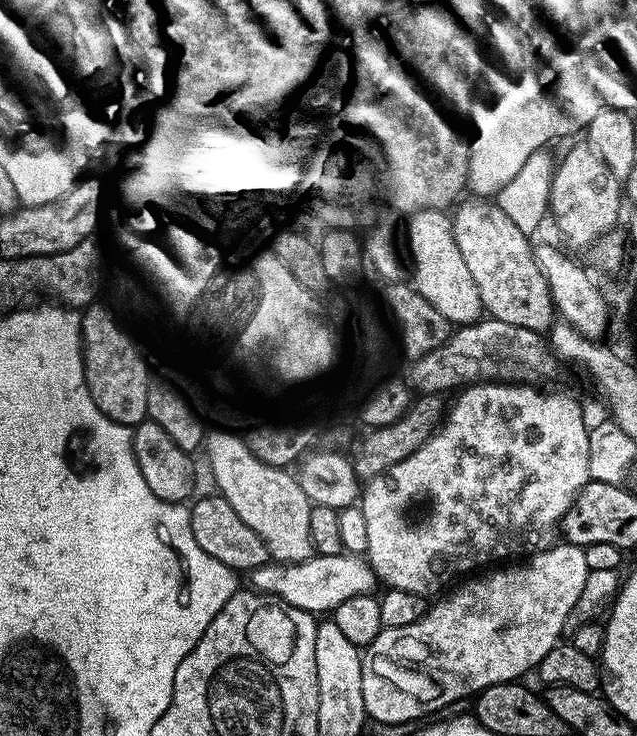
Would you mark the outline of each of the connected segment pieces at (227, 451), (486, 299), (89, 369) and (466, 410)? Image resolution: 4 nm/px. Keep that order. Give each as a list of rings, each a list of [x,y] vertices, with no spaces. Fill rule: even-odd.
[[[209,431],[202,445],[202,452],[203,455],[208,455],[208,468],[212,471],[213,482],[216,483],[215,491],[226,502],[230,502],[230,506],[234,506],[234,514],[238,514],[238,518],[242,518],[242,522],[246,522],[246,526],[250,526],[250,530],[254,530],[262,538],[262,542],[266,542],[269,557],[273,561],[293,564],[313,556],[310,514],[314,505],[310,498],[306,498],[306,490],[302,490],[302,486],[288,468],[262,462],[262,458],[258,458],[250,450],[247,439],[243,435],[235,436],[232,432]]]
[[[461,199],[455,205],[452,229],[454,230],[454,238],[458,242],[458,248],[462,250],[462,256],[466,258],[466,266],[470,266],[470,274],[474,274],[474,282],[478,282],[478,294],[482,294],[482,302],[487,315],[493,320],[510,322],[514,326],[522,326],[539,333],[551,329],[554,323],[552,294],[548,289],[548,279],[536,261],[534,244],[530,236],[523,233],[510,220],[509,214],[506,214],[506,210],[499,207],[495,199],[468,199]]]
[[[100,302],[83,309],[80,316],[80,343],[84,350],[84,377],[98,410],[114,418],[114,422],[129,426],[141,424],[148,419],[148,364],[135,344],[120,329],[111,310],[103,308]]]
[[[477,382],[474,384],[467,385],[459,393],[460,396],[457,398],[456,401],[451,401],[450,407],[447,409],[446,412],[446,419],[443,424],[440,425],[440,429],[434,433],[433,436],[427,440],[426,443],[423,444],[420,449],[414,454],[410,454],[410,458],[402,458],[402,462],[398,462],[394,466],[390,466],[390,470],[386,470],[382,474],[378,474],[374,479],[367,481],[363,485],[362,488],[362,499],[359,501],[358,506],[360,509],[364,511],[366,514],[366,534],[368,538],[368,551],[366,553],[366,559],[369,564],[371,564],[372,568],[376,572],[377,577],[381,581],[385,580],[385,585],[388,588],[397,588],[398,590],[410,590],[410,594],[418,594],[419,596],[425,598],[432,598],[435,597],[437,594],[443,593],[445,589],[444,587],[447,586],[448,583],[451,582],[455,576],[463,577],[465,574],[463,572],[468,572],[471,568],[480,568],[483,569],[485,566],[492,566],[495,565],[497,562],[508,562],[511,556],[520,556],[525,552],[525,554],[531,554],[534,552],[539,552],[545,548],[552,547],[553,544],[557,543],[558,540],[558,529],[561,527],[564,515],[568,513],[570,510],[573,502],[576,500],[576,496],[589,482],[590,476],[590,424],[584,421],[584,408],[582,405],[579,404],[578,401],[575,400],[574,397],[571,396],[568,392],[543,392],[543,387],[540,386],[533,386],[531,383],[528,382]]]

